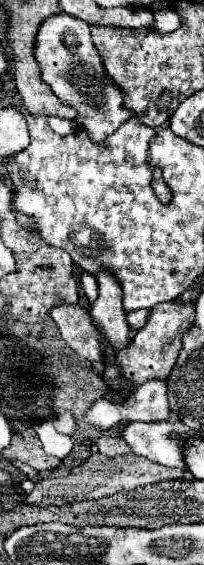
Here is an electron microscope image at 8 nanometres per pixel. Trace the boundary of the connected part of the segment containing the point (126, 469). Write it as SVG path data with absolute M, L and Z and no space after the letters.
M96 452L86 462L76 466L70 474L66 474L62 478L42 476L36 482L34 490L24 494L22 502L28 506L42 506L42 508L44 506L64 506L64 504L72 504L72 502L80 502L80 500L98 500L102 496L116 494L120 490L134 490L134 488L144 486L144 484L154 484L154 482L162 482L162 480L178 480L178 478L182 478L180 470L164 468L164 466L154 464L150 460L144 460L136 454L108 458L100 452Z

